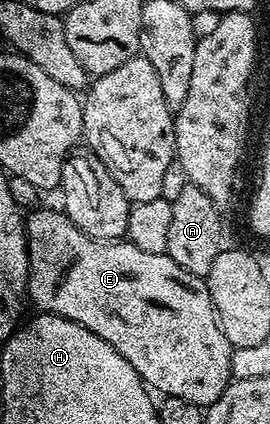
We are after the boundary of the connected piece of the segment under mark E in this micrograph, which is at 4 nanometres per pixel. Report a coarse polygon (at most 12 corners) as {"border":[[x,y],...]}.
{"border":[[63,211],[26,216],[27,299],[161,397],[233,379],[205,277]]}

